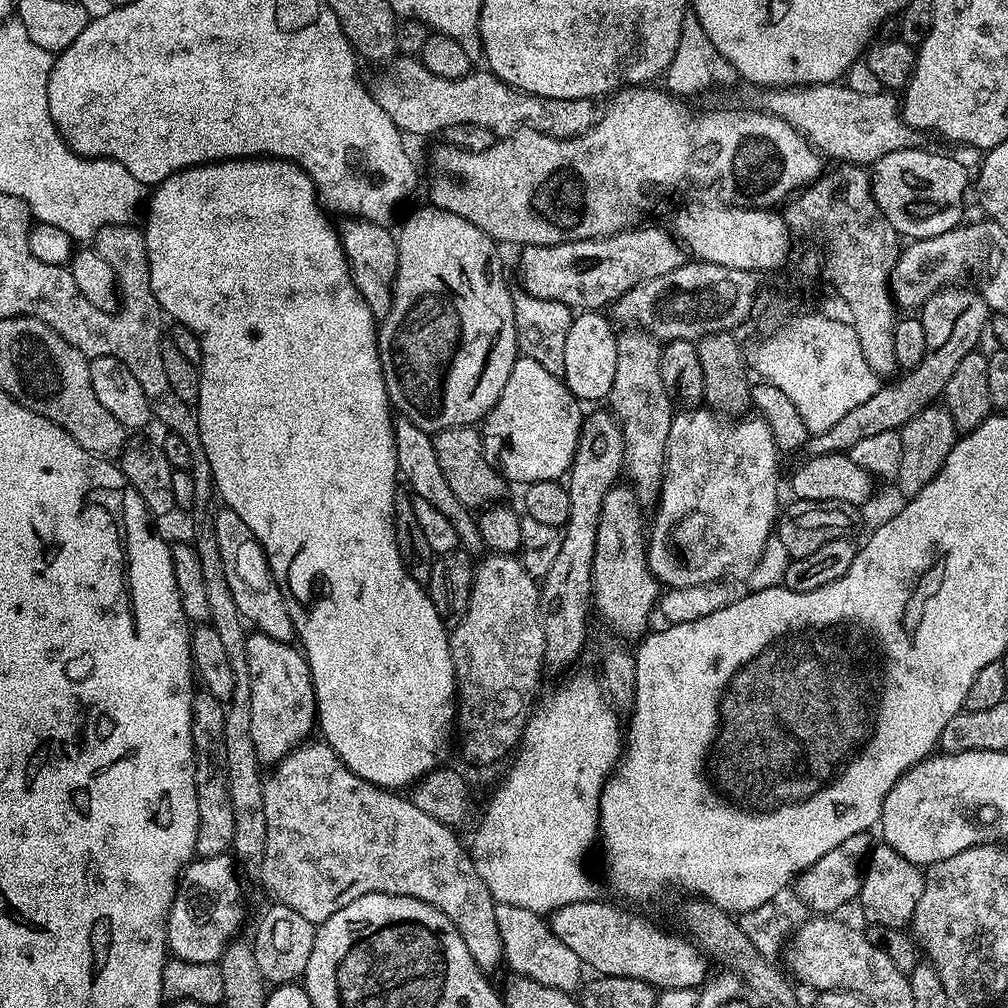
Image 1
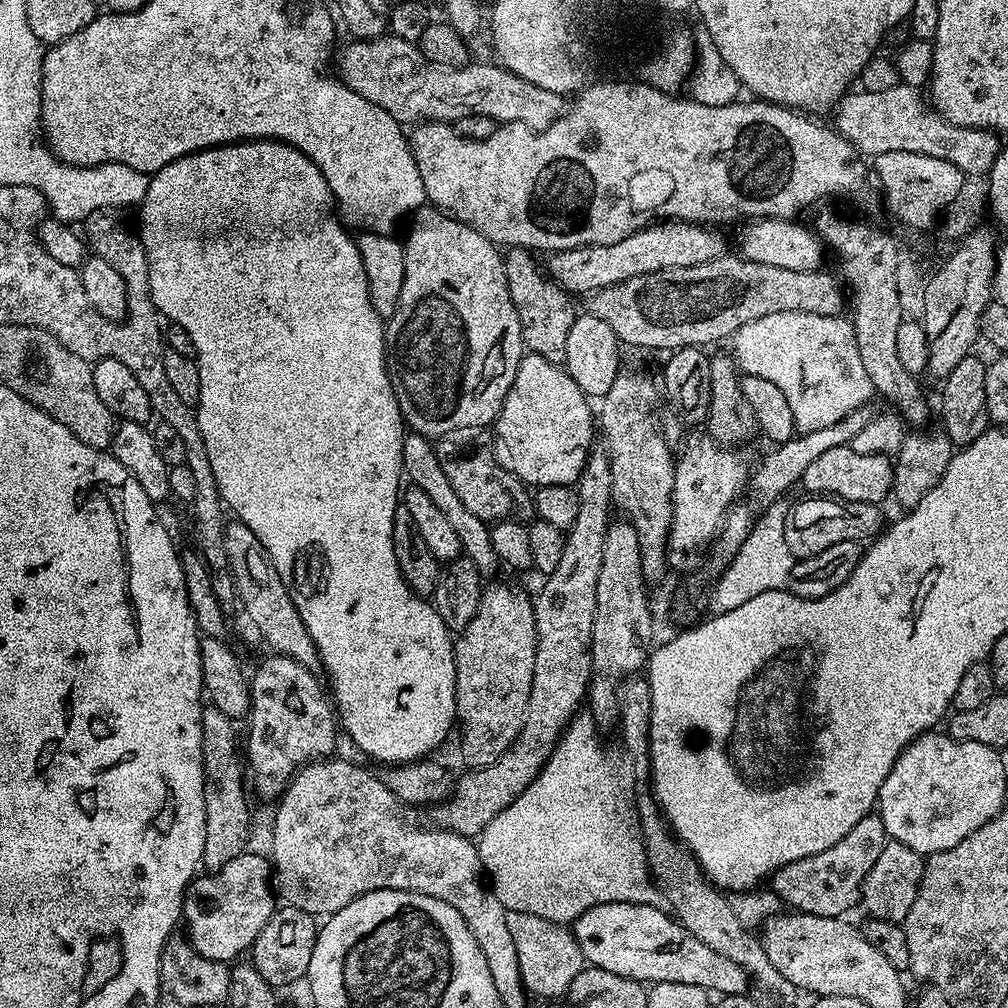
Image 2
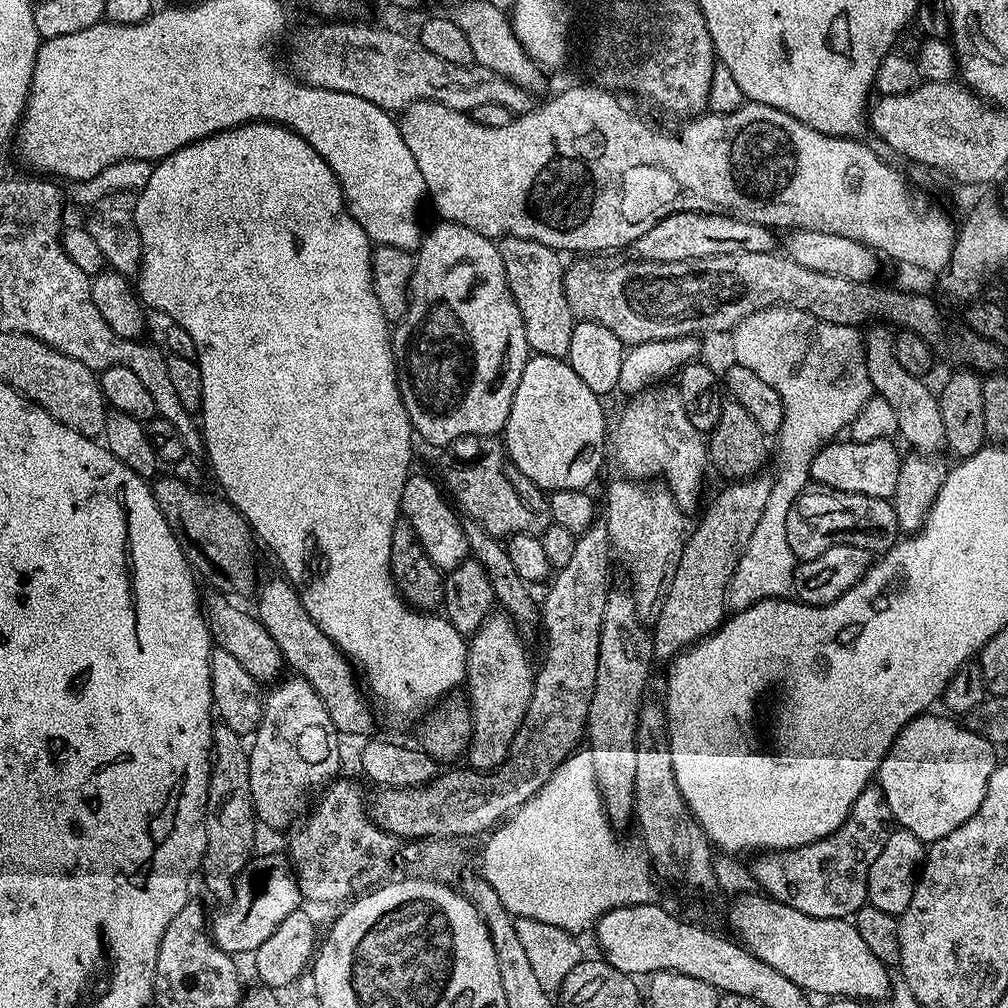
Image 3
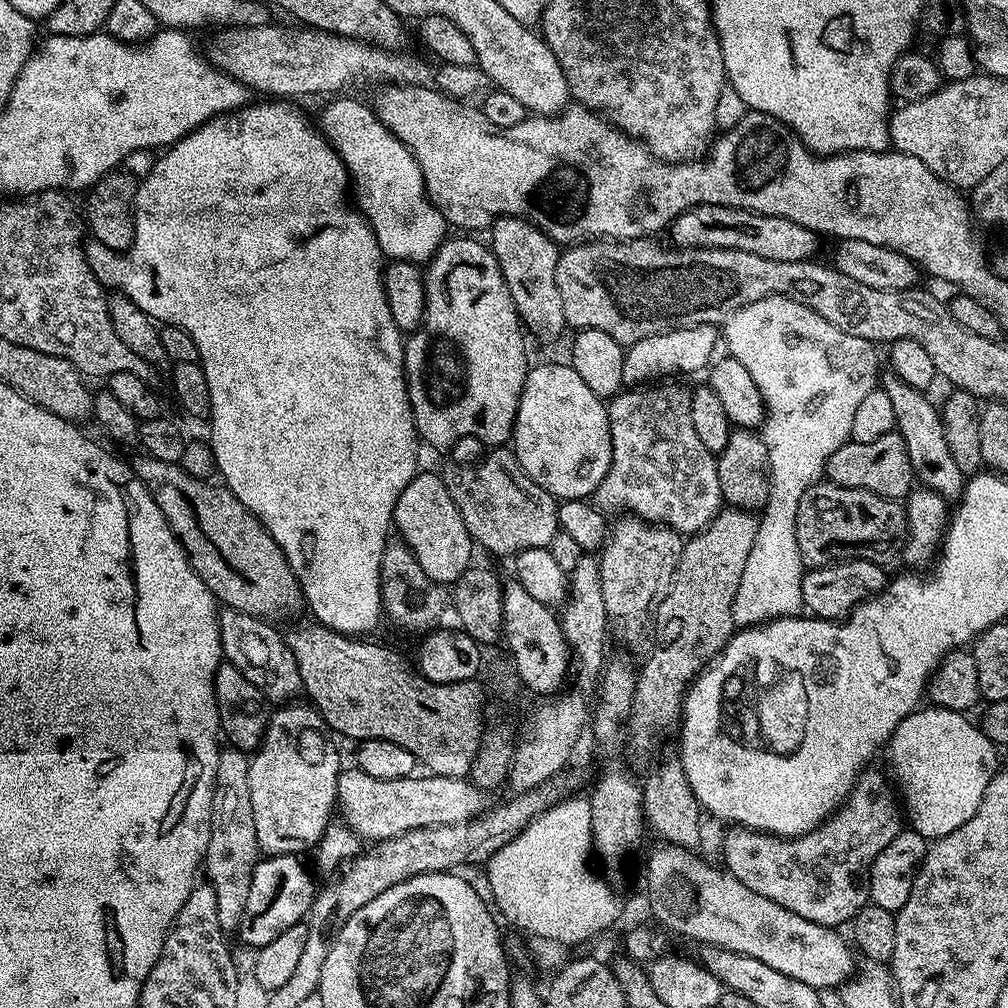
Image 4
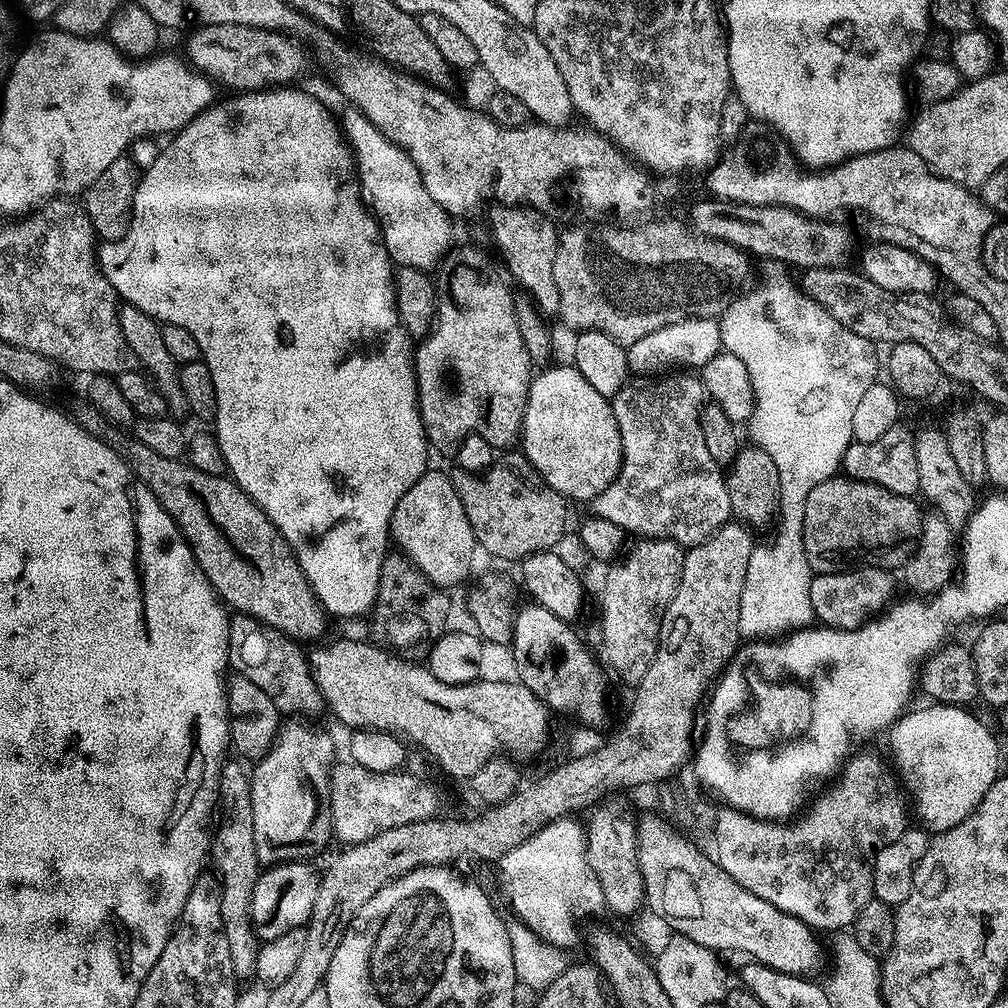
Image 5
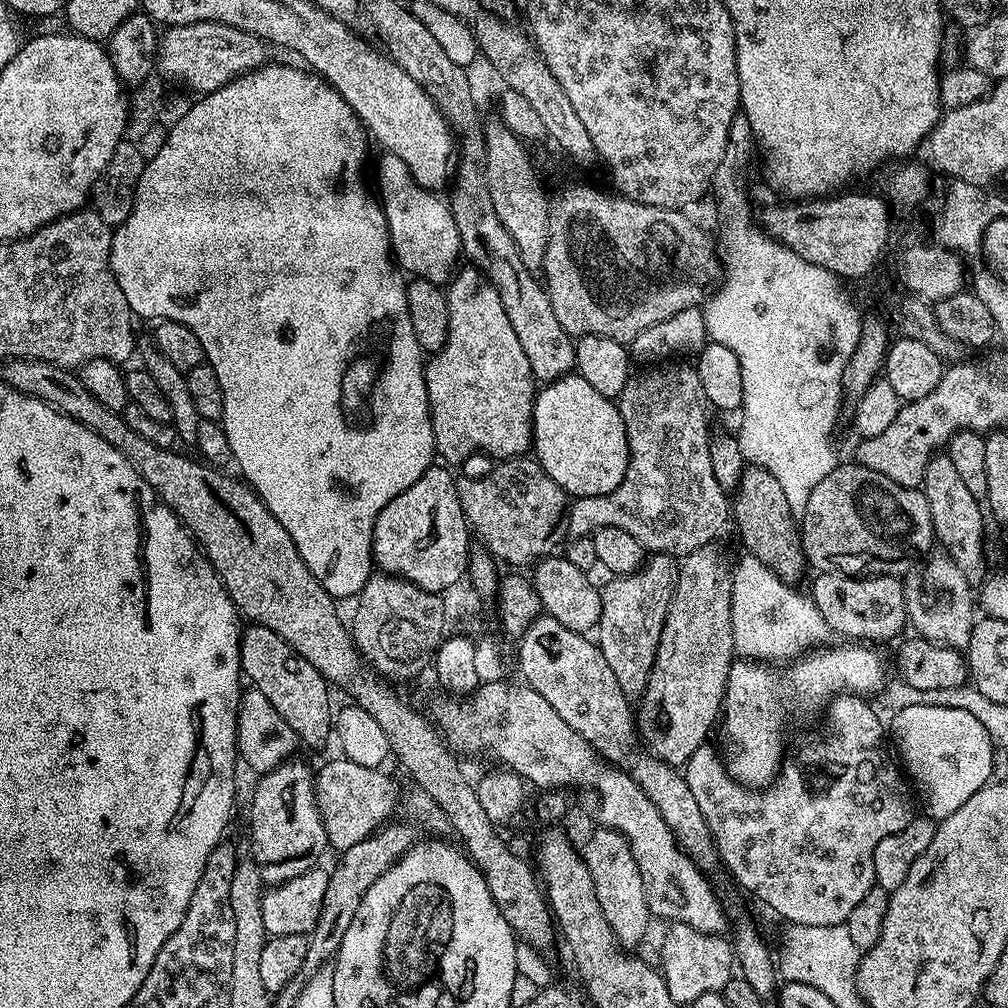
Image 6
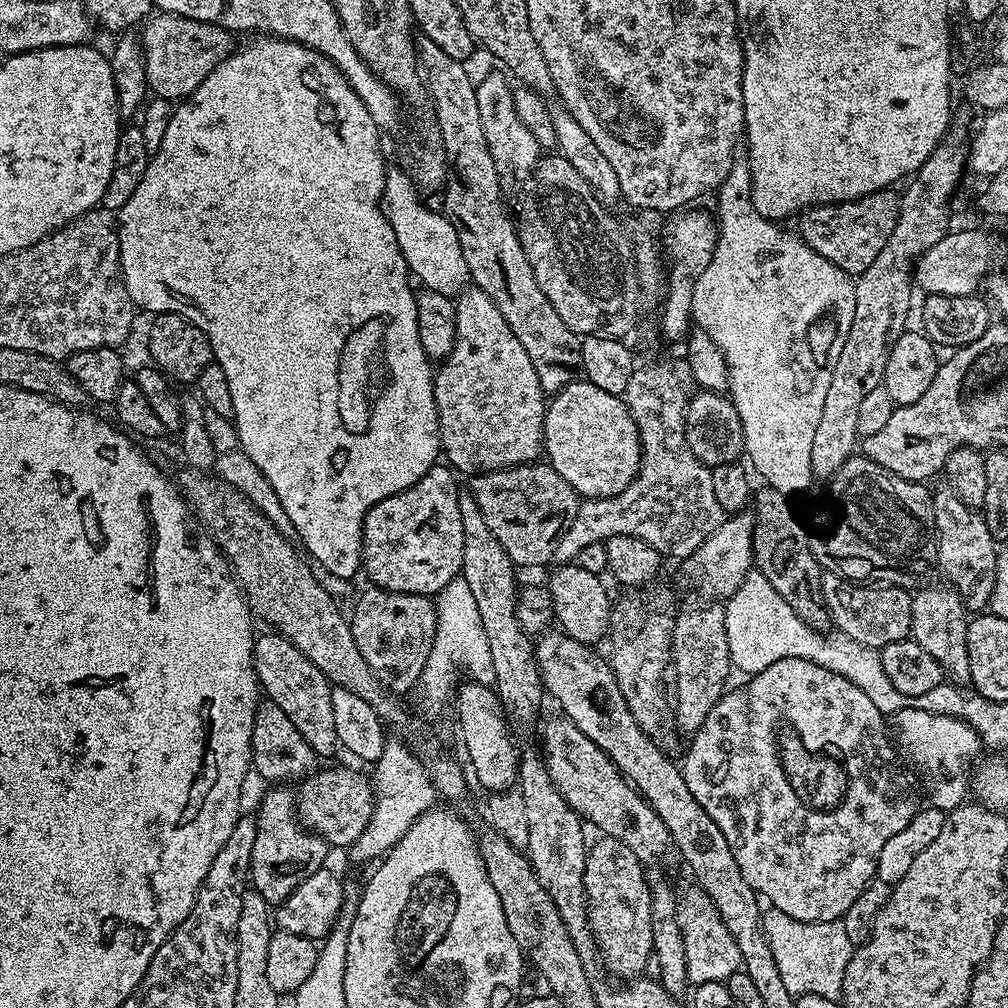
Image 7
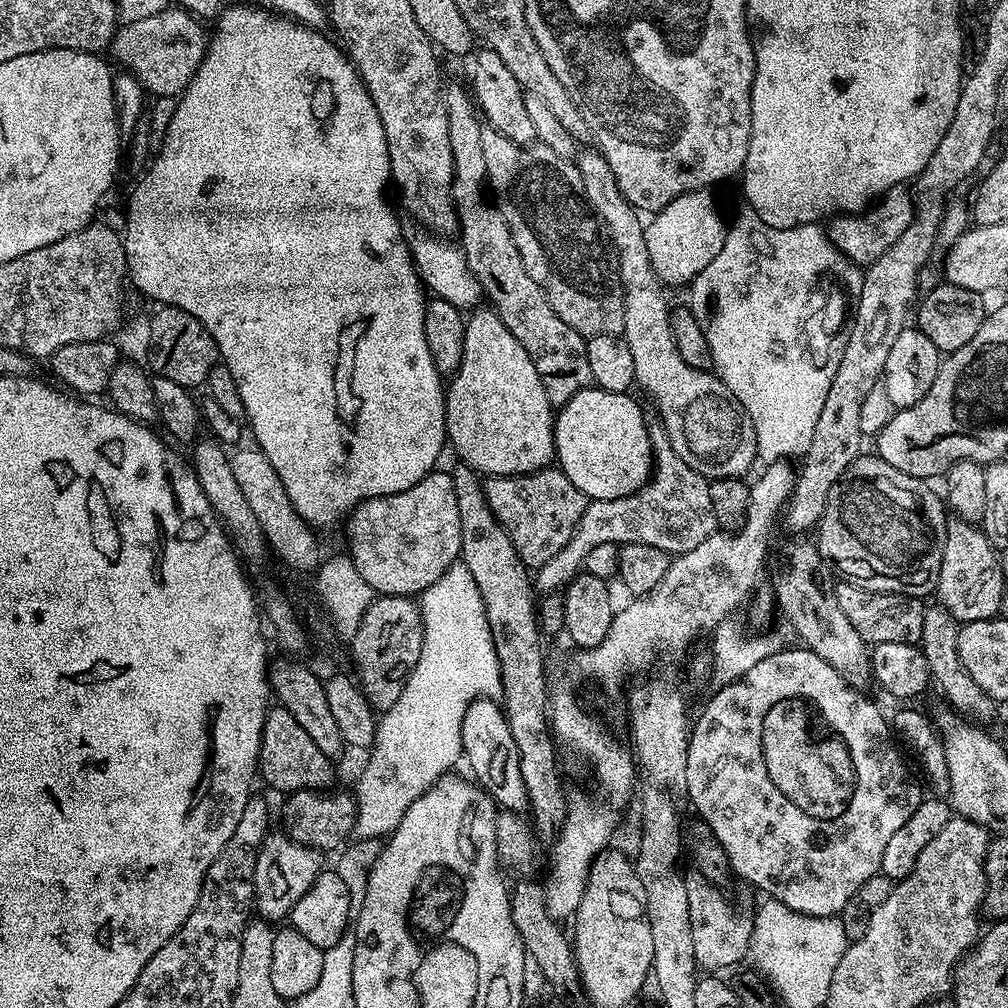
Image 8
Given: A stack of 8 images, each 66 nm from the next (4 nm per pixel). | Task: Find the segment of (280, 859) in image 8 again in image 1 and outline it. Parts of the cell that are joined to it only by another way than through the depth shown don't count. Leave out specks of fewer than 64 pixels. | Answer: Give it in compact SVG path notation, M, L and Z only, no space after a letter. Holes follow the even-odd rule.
M252 634L246 642L250 670L250 734L261 765L275 766L309 739L317 727L316 695L308 661L299 647Z

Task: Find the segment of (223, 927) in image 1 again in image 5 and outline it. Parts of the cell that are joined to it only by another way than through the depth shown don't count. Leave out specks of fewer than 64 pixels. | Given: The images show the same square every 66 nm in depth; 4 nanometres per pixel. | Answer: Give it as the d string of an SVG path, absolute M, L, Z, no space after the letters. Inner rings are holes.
M293 862L261 871L252 899L252 929L261 941L273 940L295 928L304 928L311 918L321 873L315 872L310 865L308 862Z

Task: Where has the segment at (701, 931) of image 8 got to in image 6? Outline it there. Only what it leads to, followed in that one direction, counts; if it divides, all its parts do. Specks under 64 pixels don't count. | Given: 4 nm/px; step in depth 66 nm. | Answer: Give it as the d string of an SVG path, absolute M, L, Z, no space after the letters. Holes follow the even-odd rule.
M672 924L669 929L664 936L664 945L660 948L659 967L666 982L666 990L670 990L670 998L674 998L674 1002L681 1006L690 1006L702 998L702 994L723 993L726 982L734 978L731 943L723 935L699 932L685 924Z

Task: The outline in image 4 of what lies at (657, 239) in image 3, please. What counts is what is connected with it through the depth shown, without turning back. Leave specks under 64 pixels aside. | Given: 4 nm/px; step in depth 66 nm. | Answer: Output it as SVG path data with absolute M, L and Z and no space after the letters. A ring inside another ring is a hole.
M693 204L672 221L670 232L680 239L677 241L681 245L690 248L733 248L778 262L810 260L817 255L815 253L817 233L806 226L790 218L767 216L761 212L721 204Z

